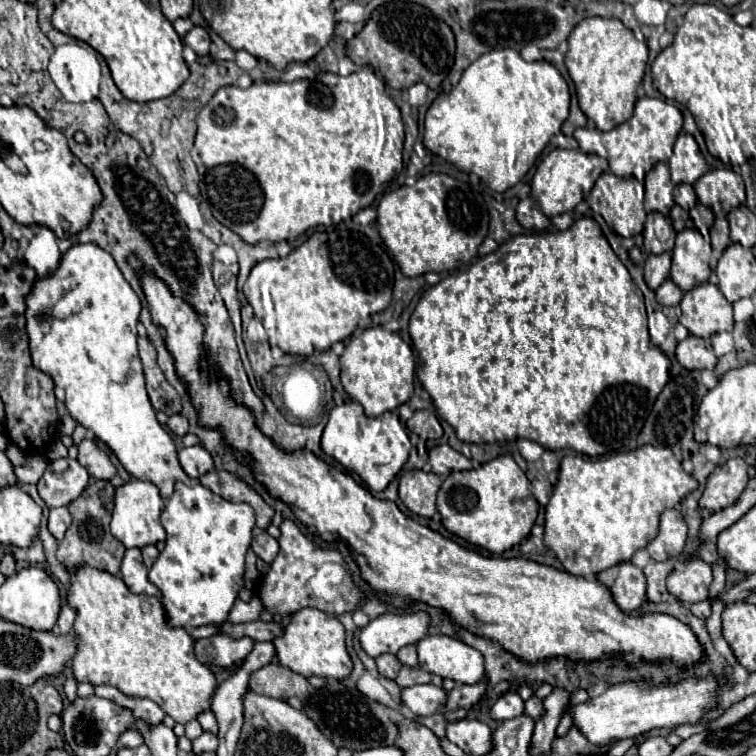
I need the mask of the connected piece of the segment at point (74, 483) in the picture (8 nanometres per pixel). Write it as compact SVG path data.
M70 457L48 461L44 475L38 481L38 495L42 501L54 507L70 505L88 485L88 471Z

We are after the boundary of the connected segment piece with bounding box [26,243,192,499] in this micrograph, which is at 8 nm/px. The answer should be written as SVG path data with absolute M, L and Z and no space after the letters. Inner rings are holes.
M92 243L74 245L64 253L64 259L54 277L62 277L64 273L74 281L74 285L72 291L58 303L56 315L52 315L50 319L28 317L26 323L34 365L36 369L48 373L54 379L54 385L60 385L66 391L64 403L72 419L90 429L100 441L104 441L132 477L154 483L160 489L160 495L168 499L172 495L174 481L184 481L186 485L190 485L192 481L180 467L174 441L170 433L164 431L164 427L158 423L156 411L146 393L144 371L136 345L140 297L128 285L112 255Z

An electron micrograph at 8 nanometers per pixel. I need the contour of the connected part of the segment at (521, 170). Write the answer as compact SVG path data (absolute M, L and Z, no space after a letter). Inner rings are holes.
M496 49L492 53L484 53L484 57L478 57L462 73L460 83L448 95L432 101L424 119L424 147L454 163L460 171L476 173L490 189L502 193L528 173L542 149L548 145L550 137L560 133L560 127L568 117L568 107L568 85L552 63L528 63L514 49Z

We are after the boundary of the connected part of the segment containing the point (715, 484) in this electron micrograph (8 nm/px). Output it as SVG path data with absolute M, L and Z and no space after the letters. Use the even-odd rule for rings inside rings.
M728 459L724 465L718 465L710 475L706 489L700 497L700 507L706 507L710 511L720 511L740 497L740 493L746 489L748 483L748 471L744 459Z

